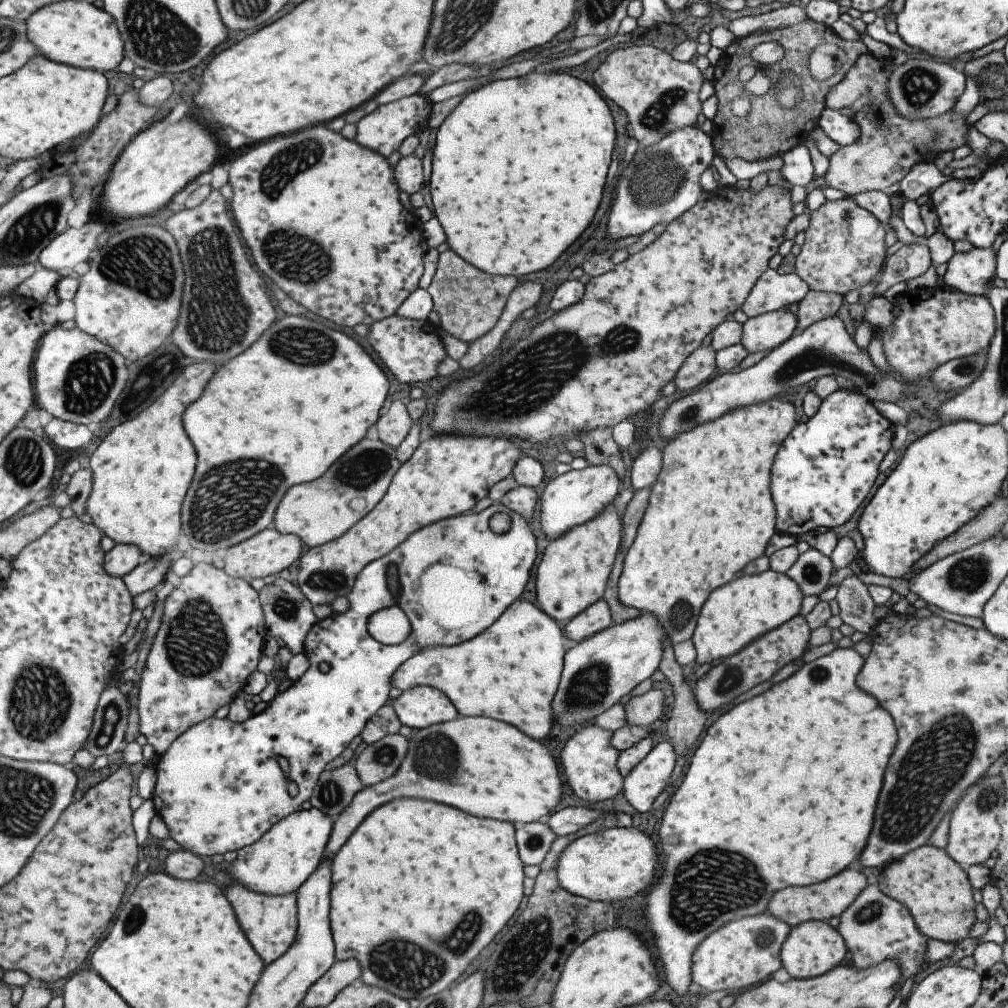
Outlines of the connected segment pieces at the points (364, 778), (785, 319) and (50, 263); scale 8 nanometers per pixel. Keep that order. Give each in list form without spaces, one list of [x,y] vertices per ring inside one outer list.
[[[391,734],[365,746],[355,758],[354,770],[364,787],[391,778],[401,766],[408,748],[408,740],[401,734]]]
[[[775,310],[748,317],[742,325],[740,344],[747,354],[774,350],[795,333],[795,315],[789,310]]]
[[[91,220],[81,228],[68,228],[40,255],[39,267],[61,272],[75,268],[77,264],[91,258],[91,252],[97,250],[99,236],[103,236],[105,224]]]

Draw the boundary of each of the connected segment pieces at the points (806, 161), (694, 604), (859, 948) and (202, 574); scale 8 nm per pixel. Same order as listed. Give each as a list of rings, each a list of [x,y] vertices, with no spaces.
[[[805,144],[786,151],[780,158],[783,164],[778,172],[787,180],[788,184],[803,187],[814,178],[809,150]]]
[[[775,397],[769,402],[763,402],[763,404],[753,404],[753,406],[743,406],[743,408],[729,410],[729,412],[725,412],[723,416],[719,416],[719,418],[715,418],[711,422],[703,422],[703,424],[691,428],[691,430],[685,430],[685,432],[677,434],[677,438],[673,438],[673,440],[669,440],[665,444],[665,448],[661,452],[661,472],[659,472],[657,480],[651,486],[647,508],[645,508],[645,512],[636,529],[635,537],[624,555],[623,568],[617,582],[617,600],[627,608],[653,614],[657,618],[659,626],[663,628],[665,638],[671,645],[679,644],[683,640],[692,638],[696,619],[709,594],[715,588],[734,580],[735,574],[741,572],[747,562],[751,562],[753,558],[756,559],[763,556],[763,548],[765,548],[767,540],[777,532],[775,528],[775,512],[769,492],[769,470],[771,470],[773,458],[775,458],[775,452],[777,452],[779,444],[789,435],[789,432],[793,430],[796,424],[794,406],[789,402],[781,402]]]
[[[877,884],[866,885],[857,897],[839,916],[837,932],[851,954],[851,966],[857,970],[865,970],[885,960],[893,960],[905,980],[917,976],[923,969],[923,958],[927,948],[927,938],[917,930],[909,910],[883,895]]]
[[[197,564],[189,574],[181,578],[179,586],[175,586],[175,588],[169,591],[171,594],[169,594],[163,602],[163,616],[161,616],[160,629],[153,639],[152,647],[150,648],[146,665],[142,671],[139,682],[140,686],[138,688],[137,710],[139,710],[139,715],[141,716],[141,733],[148,740],[148,744],[151,744],[151,746],[155,748],[159,756],[166,753],[171,748],[172,743],[176,741],[178,737],[181,737],[188,729],[197,725],[199,722],[205,721],[207,718],[214,717],[214,713],[221,706],[228,706],[232,699],[237,696],[239,692],[242,692],[249,674],[256,671],[256,665],[262,655],[264,640],[268,636],[258,593],[255,592],[255,590],[251,588],[249,582],[245,580],[229,578],[223,570],[217,570],[217,568],[209,566],[209,564]]]

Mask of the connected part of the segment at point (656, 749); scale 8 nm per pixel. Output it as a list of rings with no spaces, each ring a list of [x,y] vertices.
[[[669,742],[655,744],[641,762],[622,778],[625,800],[638,813],[648,812],[651,804],[664,790],[676,760]]]

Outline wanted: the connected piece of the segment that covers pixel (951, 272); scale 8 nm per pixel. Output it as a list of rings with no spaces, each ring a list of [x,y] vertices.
[[[972,247],[969,252],[963,252],[963,254],[954,253],[951,259],[946,262],[947,264],[945,264],[947,270],[942,276],[943,282],[949,288],[961,292],[961,294],[986,297],[987,292],[989,292],[987,284],[995,275],[995,256],[996,254],[993,254],[991,248]]]

